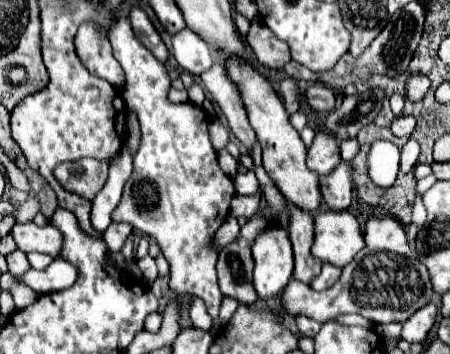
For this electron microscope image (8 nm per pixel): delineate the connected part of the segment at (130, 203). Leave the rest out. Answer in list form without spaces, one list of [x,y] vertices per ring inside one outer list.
[[[122,19],[110,29],[110,43],[114,57],[126,73],[122,99],[126,107],[136,111],[142,129],[134,171],[124,185],[112,221],[128,221],[134,229],[152,235],[170,263],[170,289],[176,295],[202,297],[210,317],[218,319],[222,299],[216,271],[218,251],[210,249],[210,241],[226,221],[234,185],[218,167],[216,151],[208,139],[208,115],[192,103],[176,105],[168,99],[171,87],[168,71],[136,39],[130,21]]]

